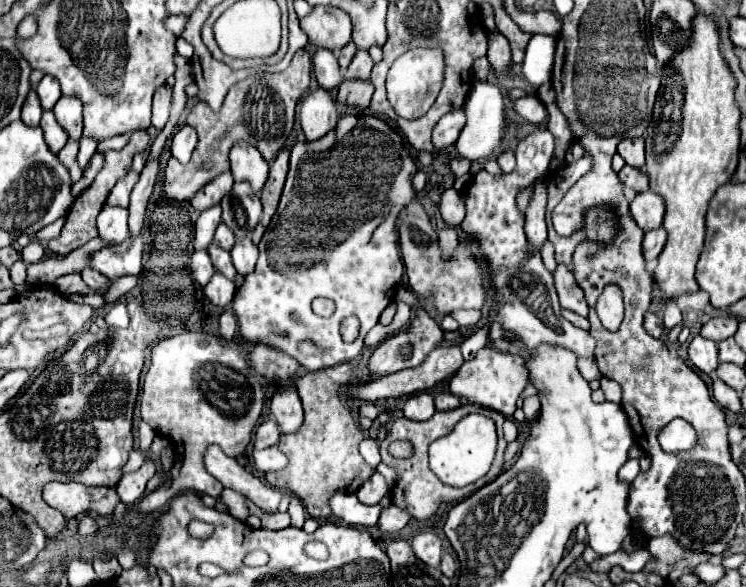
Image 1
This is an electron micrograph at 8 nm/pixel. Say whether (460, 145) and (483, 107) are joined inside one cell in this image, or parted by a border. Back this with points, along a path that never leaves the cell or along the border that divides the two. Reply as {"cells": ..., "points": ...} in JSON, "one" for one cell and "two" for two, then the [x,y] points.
{"cells":"one","points":[[479,126]]}

